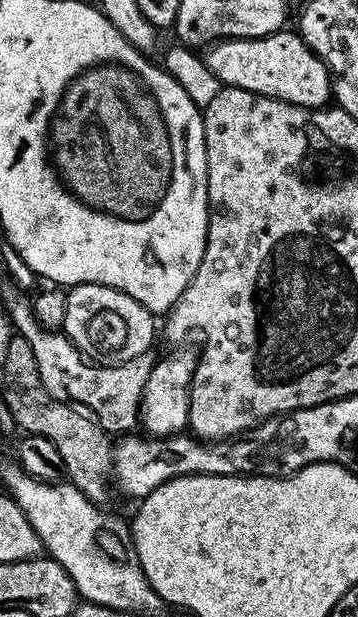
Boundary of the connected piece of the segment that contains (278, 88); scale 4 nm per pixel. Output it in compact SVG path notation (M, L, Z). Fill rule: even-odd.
M283 30L251 40L220 40L209 45L205 52L207 69L227 88L243 88L302 108L320 108L331 99L326 63L314 55L297 31Z

